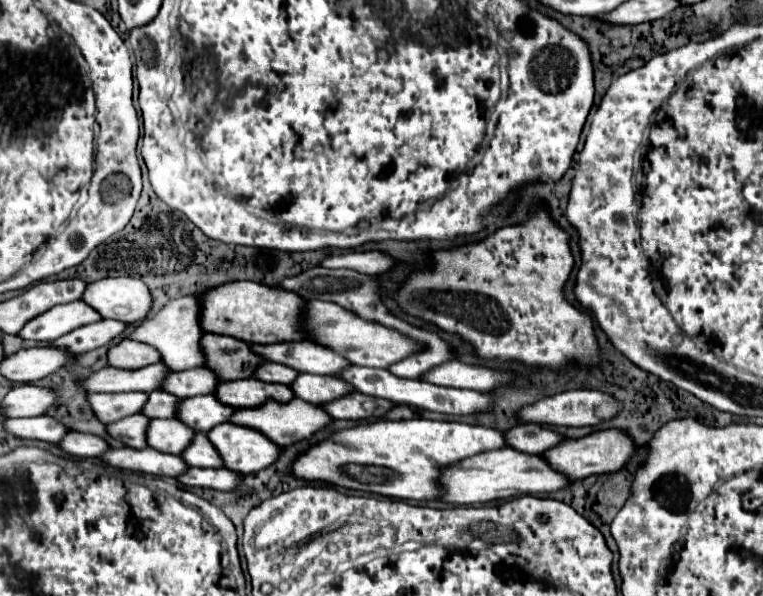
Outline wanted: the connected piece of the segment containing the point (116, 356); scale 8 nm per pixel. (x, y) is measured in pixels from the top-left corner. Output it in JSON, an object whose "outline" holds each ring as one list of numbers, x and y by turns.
{"outline":[[123,339,107,351,107,365,117,369,141,369,151,363,159,363,153,347,143,347,141,343]]}

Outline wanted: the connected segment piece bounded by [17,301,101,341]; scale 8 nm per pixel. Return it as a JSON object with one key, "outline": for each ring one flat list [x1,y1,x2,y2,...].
{"outline":[[75,301,75,303,51,307,43,315,37,315,35,319,27,321,27,325,17,335,21,339,53,341,59,339,59,335,67,335,67,331,75,331,75,327,95,323,99,319,101,317,97,311,85,307,83,301]]}

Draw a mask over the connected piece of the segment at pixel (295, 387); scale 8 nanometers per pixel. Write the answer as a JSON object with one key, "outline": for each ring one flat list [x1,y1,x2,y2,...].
{"outline":[[299,373,289,387,295,397,313,405,323,405,329,399,339,399,341,395,347,395,353,391,349,383,341,383,341,379,337,377,307,375,307,373]]}

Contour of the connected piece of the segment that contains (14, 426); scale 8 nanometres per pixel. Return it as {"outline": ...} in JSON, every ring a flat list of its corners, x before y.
{"outline":[[47,415,29,419,7,419,3,423,3,429,5,433,19,439,47,441,47,443,57,443,57,439,63,439,63,435,67,433,63,431,63,425,59,425,55,419,47,419]]}

